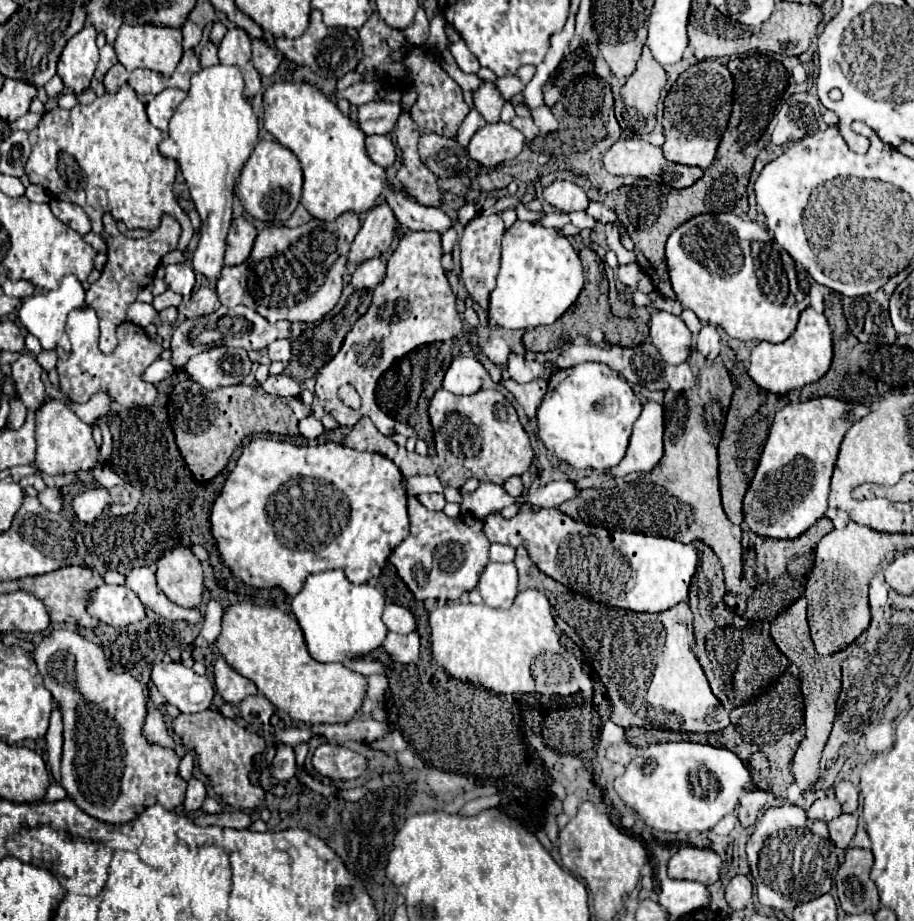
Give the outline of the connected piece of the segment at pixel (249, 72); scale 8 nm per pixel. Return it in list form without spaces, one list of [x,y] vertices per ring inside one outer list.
[[[230,28],[224,36],[224,40],[220,42],[220,50],[218,50],[218,58],[222,64],[230,64],[236,66],[246,82],[244,88],[244,96],[252,98],[260,92],[260,74],[256,72],[252,58],[250,58],[250,36],[242,30],[242,28]]]

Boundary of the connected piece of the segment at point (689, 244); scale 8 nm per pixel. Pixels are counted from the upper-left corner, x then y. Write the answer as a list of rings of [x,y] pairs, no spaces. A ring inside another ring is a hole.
[[[700,214],[692,220],[684,222],[680,228],[676,228],[668,242],[666,242],[666,260],[668,260],[668,274],[672,288],[684,308],[690,308],[698,318],[701,325],[712,324],[716,327],[724,346],[724,336],[730,340],[746,340],[746,342],[772,342],[780,344],[792,336],[796,330],[800,312],[808,308],[810,304],[772,304],[762,292],[760,284],[756,280],[756,266],[750,254],[752,240],[768,240],[766,228],[756,224],[754,220],[744,220],[736,214]]]

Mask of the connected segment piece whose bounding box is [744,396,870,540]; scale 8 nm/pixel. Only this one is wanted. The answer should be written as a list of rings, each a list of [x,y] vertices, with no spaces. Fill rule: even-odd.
[[[812,398],[776,412],[752,484],[744,496],[744,524],[770,538],[792,540],[816,524],[828,510],[828,490],[840,442],[848,428],[870,412],[864,404],[838,398]]]

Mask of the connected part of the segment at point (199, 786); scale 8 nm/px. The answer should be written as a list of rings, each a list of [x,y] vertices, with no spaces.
[[[196,778],[188,780],[188,790],[186,790],[184,808],[186,808],[188,812],[198,812],[198,810],[202,808],[204,800],[206,800],[206,786],[204,786],[204,782],[200,782],[200,780],[196,780]]]

